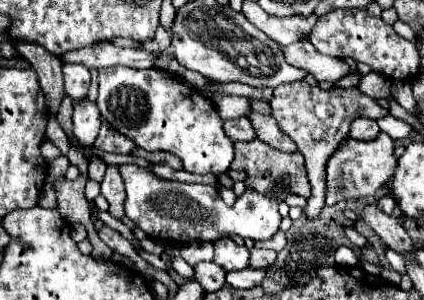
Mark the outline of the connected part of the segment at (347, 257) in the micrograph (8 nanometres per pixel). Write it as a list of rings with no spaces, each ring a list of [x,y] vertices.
[[[340,246],[334,255],[337,265],[354,267],[359,264],[359,258],[356,257],[353,250],[348,246]]]

